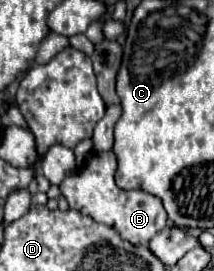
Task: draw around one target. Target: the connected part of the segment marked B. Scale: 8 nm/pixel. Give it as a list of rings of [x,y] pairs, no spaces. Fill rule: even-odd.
[[[112,151],[106,153],[94,153],[88,163],[74,173],[70,173],[60,183],[60,193],[66,197],[70,209],[76,209],[88,217],[92,217],[98,223],[106,223],[108,227],[116,229],[116,233],[132,243],[132,245],[148,245],[148,241],[160,233],[166,223],[166,211],[162,209],[162,203],[158,197],[150,197],[150,193],[138,191],[122,191],[114,183],[114,171],[116,171],[116,157]]]

